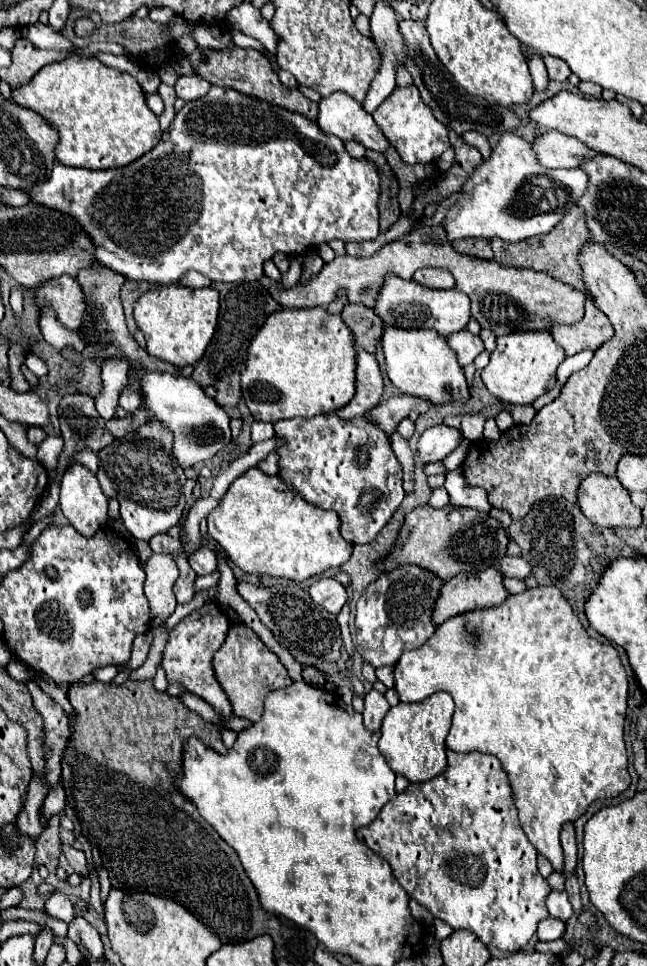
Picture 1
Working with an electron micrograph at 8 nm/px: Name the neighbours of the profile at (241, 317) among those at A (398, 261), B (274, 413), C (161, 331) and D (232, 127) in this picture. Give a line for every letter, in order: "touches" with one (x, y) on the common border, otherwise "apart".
A: touches (270, 294)
B: touches (248, 347)
C: touches (216, 324)
D: touches (236, 282)

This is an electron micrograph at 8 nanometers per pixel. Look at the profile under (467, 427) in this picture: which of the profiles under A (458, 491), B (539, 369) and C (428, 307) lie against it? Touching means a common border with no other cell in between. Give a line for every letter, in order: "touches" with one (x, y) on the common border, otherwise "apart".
A: apart
B: touches (503, 400)
C: apart

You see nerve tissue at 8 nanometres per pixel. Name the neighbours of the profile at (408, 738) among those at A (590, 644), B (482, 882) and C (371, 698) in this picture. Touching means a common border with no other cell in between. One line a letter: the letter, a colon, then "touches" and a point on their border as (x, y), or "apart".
A: touches (452, 714)
B: touches (434, 776)
C: touches (383, 717)

